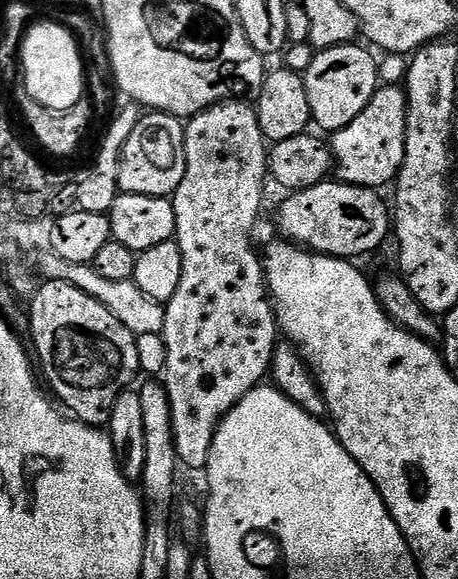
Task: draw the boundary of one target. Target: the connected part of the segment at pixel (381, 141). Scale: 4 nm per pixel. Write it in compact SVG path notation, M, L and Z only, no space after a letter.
M379 85L368 108L344 128L333 131L328 145L334 155L333 173L337 181L353 186L371 188L389 187L397 179L404 164L404 140L406 139L406 92L401 85Z

